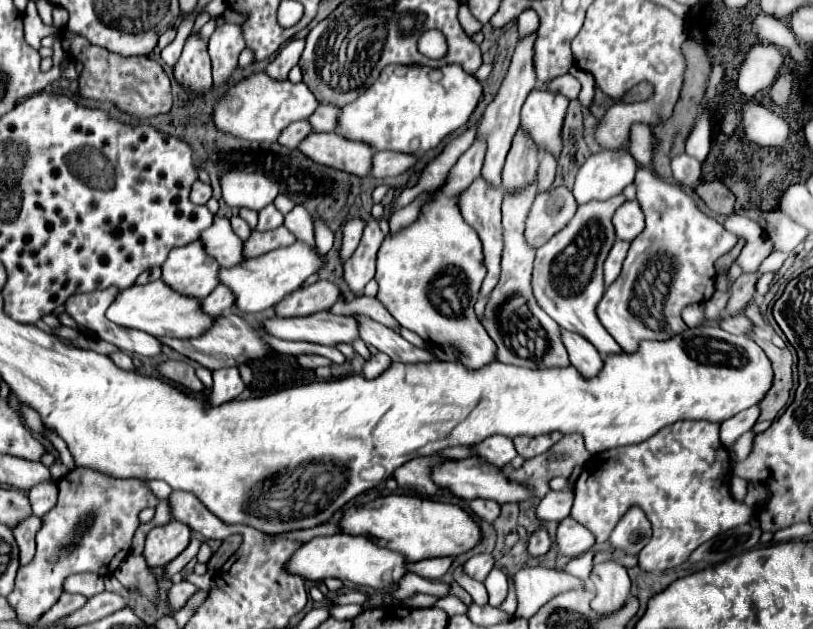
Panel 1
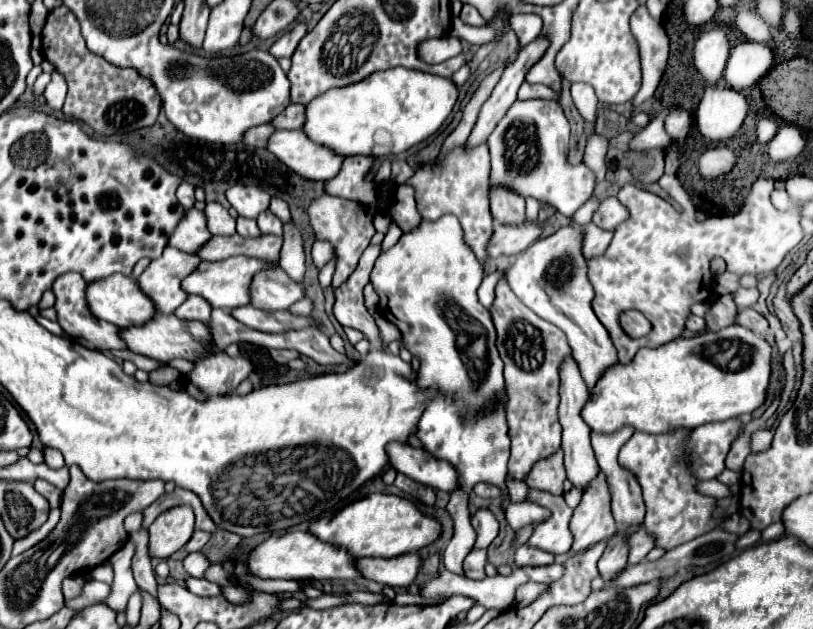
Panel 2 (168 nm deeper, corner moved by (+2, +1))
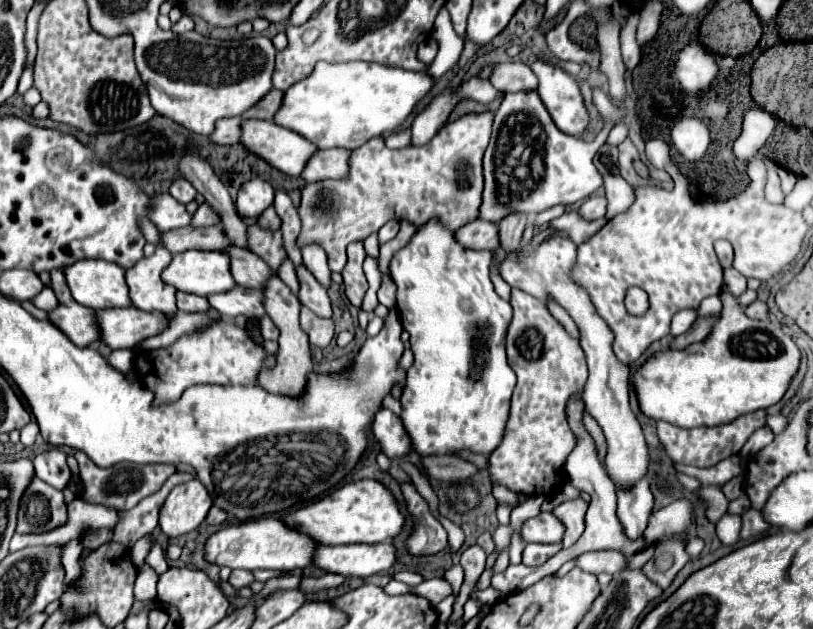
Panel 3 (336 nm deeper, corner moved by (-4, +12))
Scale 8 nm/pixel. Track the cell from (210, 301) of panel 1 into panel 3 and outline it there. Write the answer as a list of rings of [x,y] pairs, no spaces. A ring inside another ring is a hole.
[[[178,291],[176,301],[178,301],[178,309],[188,311],[188,313],[206,313],[210,309],[208,299],[202,297],[202,295],[194,295],[194,293]]]

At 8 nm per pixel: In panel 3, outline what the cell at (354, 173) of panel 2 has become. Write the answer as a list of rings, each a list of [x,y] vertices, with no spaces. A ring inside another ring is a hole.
[[[326,149],[318,151],[310,165],[306,165],[302,177],[306,181],[324,181],[324,179],[346,179],[350,173],[350,149]]]

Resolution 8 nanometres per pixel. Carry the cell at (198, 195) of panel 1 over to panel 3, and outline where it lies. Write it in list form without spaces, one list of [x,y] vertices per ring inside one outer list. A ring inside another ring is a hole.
[[[176,179],[174,183],[172,183],[172,187],[170,187],[170,195],[174,197],[174,199],[178,199],[180,203],[190,203],[194,197],[196,197],[196,191],[194,191],[194,187],[192,185],[188,185],[188,181],[186,179]]]

